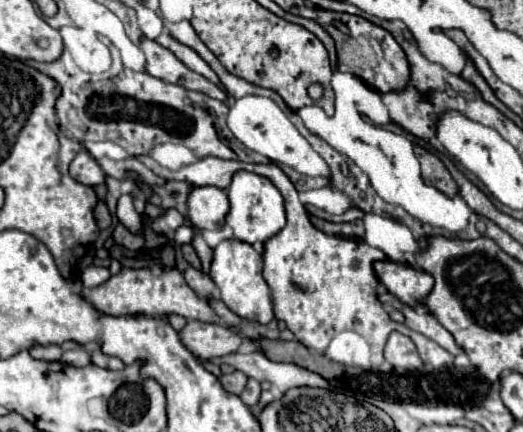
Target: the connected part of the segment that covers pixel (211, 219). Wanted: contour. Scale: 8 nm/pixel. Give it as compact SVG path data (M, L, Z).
M215 186L193 188L189 194L189 220L199 230L221 230L229 212L227 192Z

